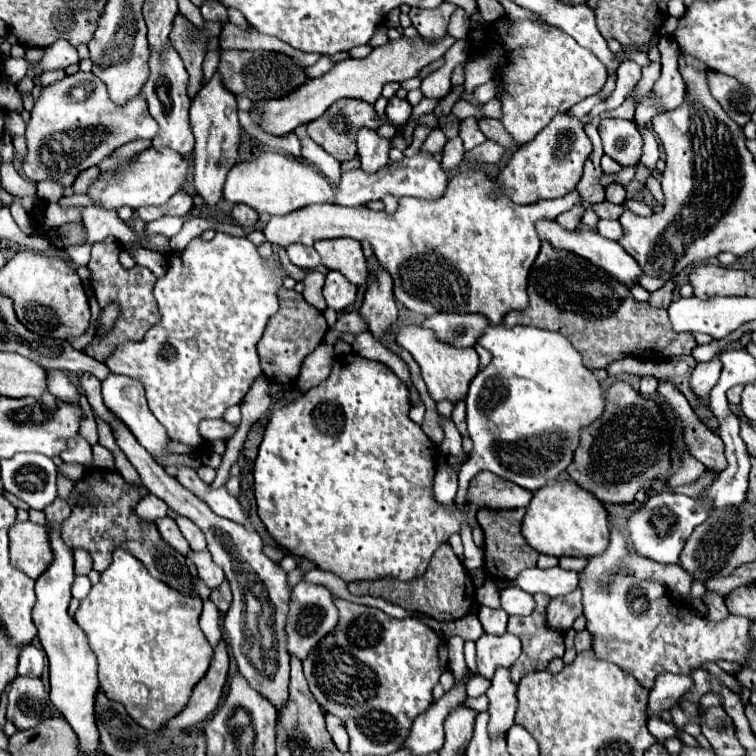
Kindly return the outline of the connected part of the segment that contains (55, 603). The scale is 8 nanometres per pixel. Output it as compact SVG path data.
M49 527L49 543L53 549L53 563L45 569L45 573L35 581L37 603L33 607L33 623L39 629L41 645L49 659L51 673L51 703L63 713L73 731L79 737L83 749L91 755L99 751L99 731L95 729L95 689L99 689L97 681L97 659L87 645L85 633L77 627L77 623L69 617L67 607L71 601L71 585L75 579L73 571L73 549L65 545L61 539L61 531L57 527Z

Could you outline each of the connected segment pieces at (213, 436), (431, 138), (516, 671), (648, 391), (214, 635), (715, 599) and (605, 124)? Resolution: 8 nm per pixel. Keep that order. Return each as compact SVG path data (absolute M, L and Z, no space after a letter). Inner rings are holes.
M205 419L199 423L199 431L207 441L229 441L235 435L237 425L231 425L225 419Z
M437 127L433 129L431 133L429 133L421 149L429 149L431 153L439 153L439 151L443 149L446 142L447 137L443 133L443 131L439 127Z
M535 593L535 609L531 615L527 617L509 617L509 623L507 623L507 631L517 635L523 643L523 653L519 657L519 661L511 667L511 675L515 677L515 683L527 675L529 671L535 671L535 669L547 669L547 663L553 659L553 657L563 657L563 651L565 651L565 643L563 643L563 633L549 627L547 625L547 605L551 601L551 597L543 595L543 593Z
M651 375L641 377L641 387L639 387L641 395L651 397L651 395L655 395L655 393L657 393L657 387L659 387L659 379L657 379L657 377L651 377Z
M209 599L204 601L202 613L199 617L199 626L213 648L218 645L222 638L219 618L220 613L214 603Z
M705 591L703 593L703 597L705 597L705 603L707 603L707 609L709 609L709 619L723 619L723 617L727 617L727 605L725 605L725 601L723 601L723 597L719 595L719 593L715 593L715 591Z
M603 117L599 123L599 135L603 141L605 155L615 159L619 165L635 165L641 157L643 139L633 121Z

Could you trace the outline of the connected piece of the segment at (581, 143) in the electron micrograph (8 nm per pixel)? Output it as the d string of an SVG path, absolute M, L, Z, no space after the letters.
M567 111L557 113L531 143L517 149L513 159L499 173L497 181L503 185L503 193L519 205L537 203L539 199L557 199L575 189L591 151L593 145L585 133L583 121L579 117L571 117Z

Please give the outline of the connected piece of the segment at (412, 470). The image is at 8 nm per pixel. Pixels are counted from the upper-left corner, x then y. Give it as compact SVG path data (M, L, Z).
M349 353L349 355L341 355L337 357L331 375L327 377L327 381L323 381L321 385L317 385L315 389L303 393L301 397L297 397L295 401L287 403L281 409L275 409L267 429L265 429L265 437L259 445L259 455L253 467L253 477L255 477L255 501L257 501L257 513L261 517L261 521L265 523L267 531L271 533L271 537L285 547L287 551L291 551L293 555L299 557L307 557L311 563L315 563L321 569L333 571L335 575L343 577L345 581L361 581L361 579L379 579L383 575L393 575L399 577L401 581L409 581L417 575L423 575L433 553L437 551L437 547L449 539L449 535L459 531L461 521L469 521L469 525L475 523L475 513L479 507L487 507L487 509L515 509L515 507L527 507L531 501L531 491L527 489L519 489L517 485L511 485L511 481L503 481L501 477L495 477L493 473L479 473L471 485L469 485L469 493L467 493L467 511L461 513L457 507L441 507L435 499L433 499L433 491L431 491L431 483L433 483L433 475L435 475L435 455L437 455L437 447L435 443L423 433L423 429L419 425L415 425L409 419L409 409L411 409L411 401L409 401L409 389L407 385L383 363L377 361L369 361L357 353Z

